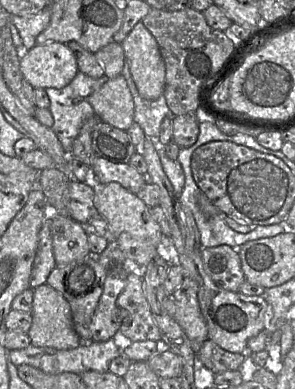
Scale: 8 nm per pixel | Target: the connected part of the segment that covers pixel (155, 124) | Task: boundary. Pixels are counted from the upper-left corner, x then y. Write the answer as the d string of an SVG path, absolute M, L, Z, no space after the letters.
M126 60L121 75L125 78L134 102L134 122L137 122L143 129L148 139L158 141L160 128L163 120L173 116L167 106L164 96L156 100L143 98L130 73L130 67Z

